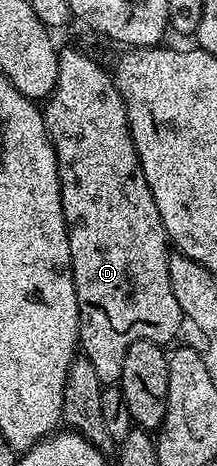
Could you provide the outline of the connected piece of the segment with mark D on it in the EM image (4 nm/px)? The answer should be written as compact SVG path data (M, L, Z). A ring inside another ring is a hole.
M59 50L59 71L57 84L50 98L46 99L42 107L43 119L47 131L51 134L51 143L57 156L59 165L59 191L63 201L63 215L67 221L67 235L69 236L69 252L71 253L71 267L73 268L73 284L77 292L77 308L79 309L79 344L82 357L93 364L97 376L105 384L118 383L121 376L121 364L125 364L125 352L129 352L129 344L137 344L137 340L149 340L160 344L174 343L175 333L179 325L184 325L185 319L177 300L173 297L173 288L169 284L169 239L161 212L157 212L157 204L153 200L153 192L149 192L149 184L143 175L139 157L135 151L135 142L131 139L131 129L127 123L127 109L125 100L117 88L112 71L107 70L95 58L90 58L83 50Z

